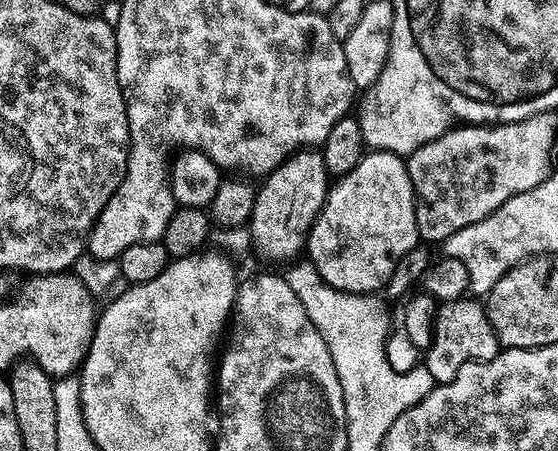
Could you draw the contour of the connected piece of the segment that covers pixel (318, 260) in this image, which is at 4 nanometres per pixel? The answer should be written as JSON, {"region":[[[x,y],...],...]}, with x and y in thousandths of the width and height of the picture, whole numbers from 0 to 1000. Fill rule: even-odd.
{"region":[[[668,330],[647,350],[629,384],[609,390],[591,412],[575,477],[554,512],[550,568],[552,581],[579,614],[579,623],[586,623],[586,632],[652,654],[681,647],[681,636],[706,616],[717,574],[749,539],[747,441],[740,430],[728,355],[697,335]]]}

